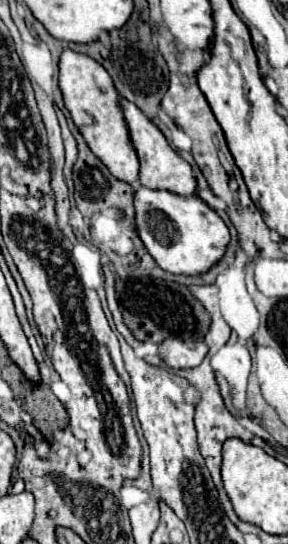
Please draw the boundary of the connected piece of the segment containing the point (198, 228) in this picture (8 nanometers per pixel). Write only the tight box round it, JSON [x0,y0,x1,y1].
[133,186,231,276]

